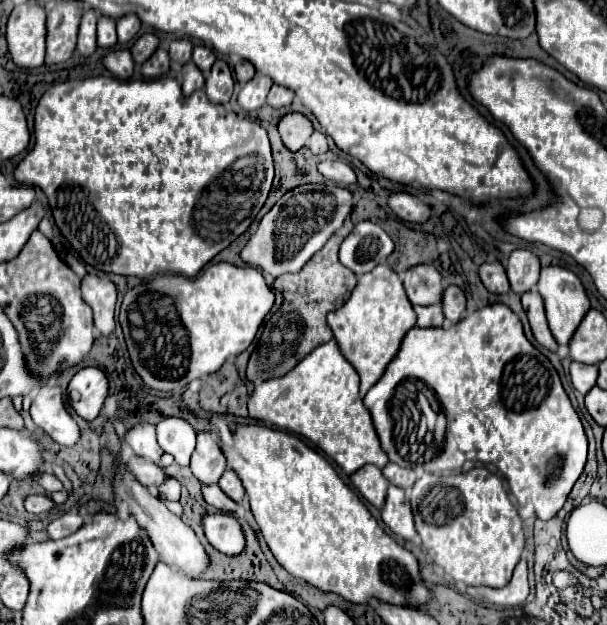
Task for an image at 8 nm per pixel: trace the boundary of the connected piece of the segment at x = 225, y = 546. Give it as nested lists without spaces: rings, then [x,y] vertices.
[[[228,513],[204,515],[204,531],[206,531],[206,539],[210,541],[210,545],[218,549],[220,553],[232,557],[244,551],[246,539],[236,517]]]

